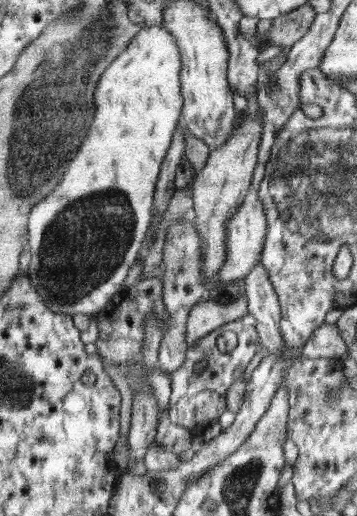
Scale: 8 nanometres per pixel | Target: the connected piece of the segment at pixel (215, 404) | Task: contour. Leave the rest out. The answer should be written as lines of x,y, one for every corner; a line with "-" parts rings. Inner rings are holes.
250,314
237,318
217,330
209,332
188,348
182,366
170,375
171,395
168,418
173,424
187,428
192,436
202,435
203,427
207,426
210,421
219,419
221,414
227,410
226,391
232,386
234,380
246,370
246,366
260,345
256,321
-
226,330
236,333
238,344
230,352
222,353
216,347
216,338

